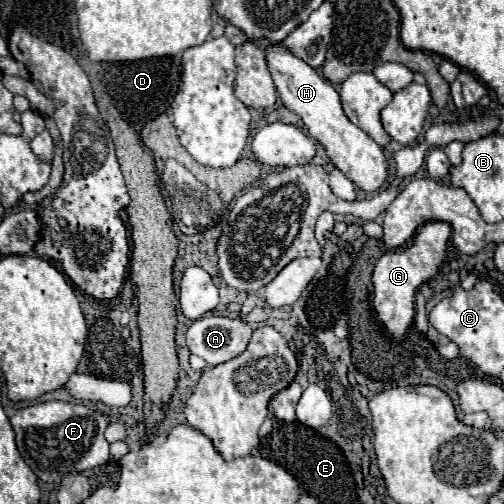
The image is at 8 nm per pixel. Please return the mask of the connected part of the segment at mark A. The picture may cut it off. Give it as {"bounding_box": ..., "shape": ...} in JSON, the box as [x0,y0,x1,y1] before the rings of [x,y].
{"bounding_box":[186,317,252,367],"shape":[[[202,317],[188,329],[186,345],[190,353],[202,357],[210,367],[214,367],[240,355],[248,345],[250,335],[252,327],[242,319]]]}

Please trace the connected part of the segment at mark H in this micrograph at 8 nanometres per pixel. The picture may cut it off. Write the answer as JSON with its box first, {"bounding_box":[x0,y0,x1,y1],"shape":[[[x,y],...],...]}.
{"bounding_box":[266,43,390,193],"shape":[[[280,43],[266,47],[266,59],[282,103],[290,111],[294,111],[304,121],[308,133],[316,137],[318,143],[324,145],[336,169],[340,169],[356,187],[360,187],[366,193],[376,193],[380,187],[384,187],[386,179],[390,177],[388,159],[382,147],[344,115],[340,105],[340,95],[336,93],[336,89],[316,69],[296,59]]]}

